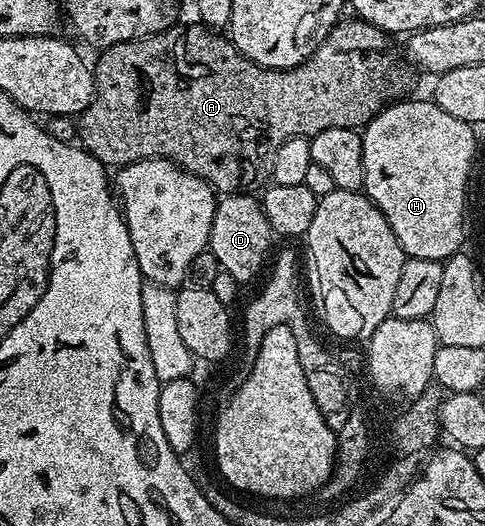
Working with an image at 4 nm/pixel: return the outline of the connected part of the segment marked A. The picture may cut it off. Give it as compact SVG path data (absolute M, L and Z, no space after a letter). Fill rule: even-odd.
M343 18L333 27L325 41L314 50L312 57L305 59L300 65L289 67L283 71L256 65L248 57L241 55L225 34L219 33L198 21L194 21L191 27L174 25L165 31L161 31L158 35L146 35L143 39L133 39L127 43L117 43L107 47L99 54L102 56L99 57L98 64L95 62L92 67L94 72L94 99L77 120L77 138L83 148L94 149L94 146L98 146L99 149L97 148L97 150L100 152L103 164L110 169L121 169L126 164L135 163L141 159L166 159L168 162L184 168L188 173L200 177L205 183L209 183L215 192L222 195L240 195L253 192L255 190L253 187L259 186L258 188L261 188L271 178L277 150L290 138L310 137L316 133L324 133L324 129L332 129L333 127L365 128L371 119L376 118L382 112L383 107L389 107L391 103L401 100L407 94L405 91L410 87L411 68L404 62L399 48L398 51L394 48L394 43L390 40L393 38L376 25L367 23L365 19L349 18ZM270 79L283 79L286 83L292 82L293 79L299 79L302 83L290 83L287 87L278 83L275 87L269 87Z

